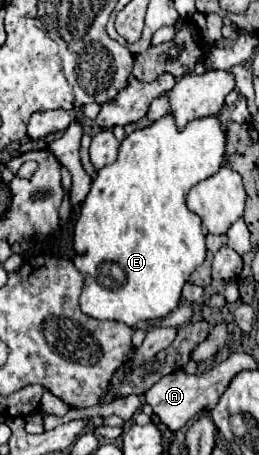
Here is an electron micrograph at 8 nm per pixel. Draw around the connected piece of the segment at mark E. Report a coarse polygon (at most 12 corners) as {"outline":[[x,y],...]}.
{"outline":[[217,116],[129,134],[75,222],[81,312],[165,318],[206,258]]}

